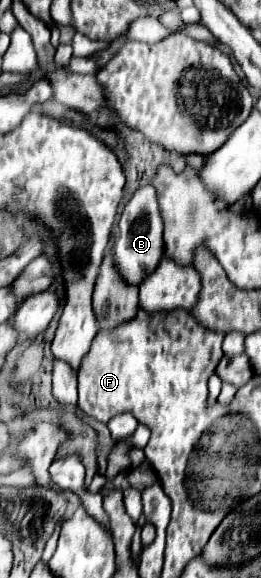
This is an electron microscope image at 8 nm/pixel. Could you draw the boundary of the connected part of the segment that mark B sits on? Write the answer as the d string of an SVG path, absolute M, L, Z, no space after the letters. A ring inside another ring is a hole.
M151 185L137 189L131 201L125 205L119 219L119 235L115 239L113 255L123 281L135 287L139 287L157 269L163 255L163 221L157 207L157 195Z

